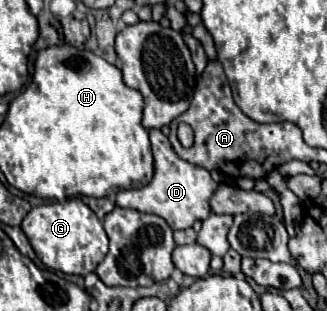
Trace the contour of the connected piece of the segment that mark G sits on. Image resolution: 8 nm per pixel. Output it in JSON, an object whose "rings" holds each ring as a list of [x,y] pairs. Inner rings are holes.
{"rings":[[[80,198],[50,202],[32,208],[22,220],[22,230],[28,236],[38,258],[48,268],[60,270],[64,274],[86,276],[88,272],[96,270],[96,266],[102,262],[102,258],[108,252],[108,236],[100,220]]]}

